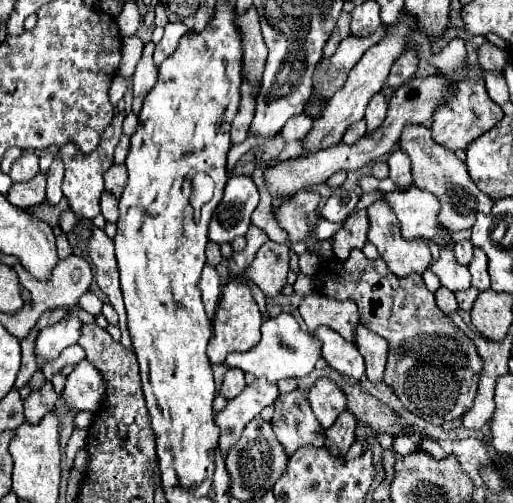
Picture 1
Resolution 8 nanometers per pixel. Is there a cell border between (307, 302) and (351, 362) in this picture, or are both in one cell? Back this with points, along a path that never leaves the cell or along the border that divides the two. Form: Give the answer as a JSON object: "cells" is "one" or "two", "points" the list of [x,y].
{"cells":"two","points":[[312,332],[316,331],[318,327],[326,326],[337,331],[346,341],[355,344]]}

